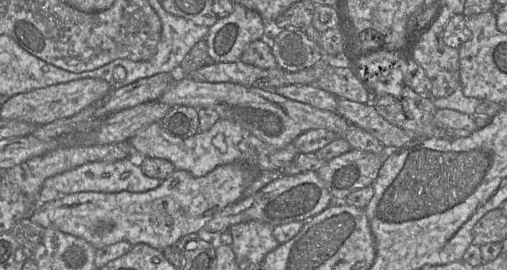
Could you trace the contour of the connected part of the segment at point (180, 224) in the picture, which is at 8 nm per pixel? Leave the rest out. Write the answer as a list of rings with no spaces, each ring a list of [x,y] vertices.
[[[240,163],[218,166],[202,177],[176,169],[156,189],[143,193],[78,192],[61,195],[40,204],[29,218],[44,228],[53,227],[82,238],[97,250],[127,241],[132,246],[143,243],[163,251],[183,236],[199,232],[226,206],[242,199],[244,190],[254,177],[255,171]]]

